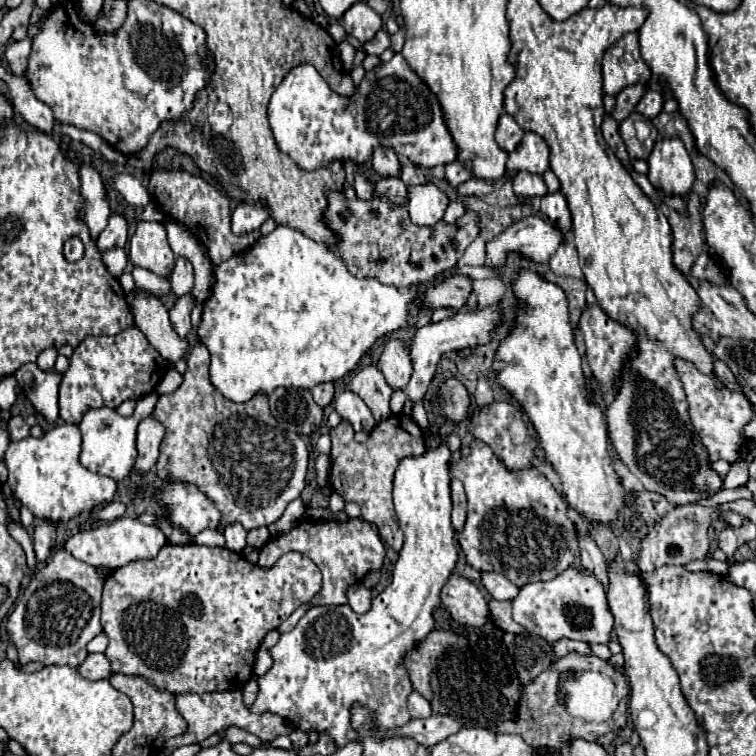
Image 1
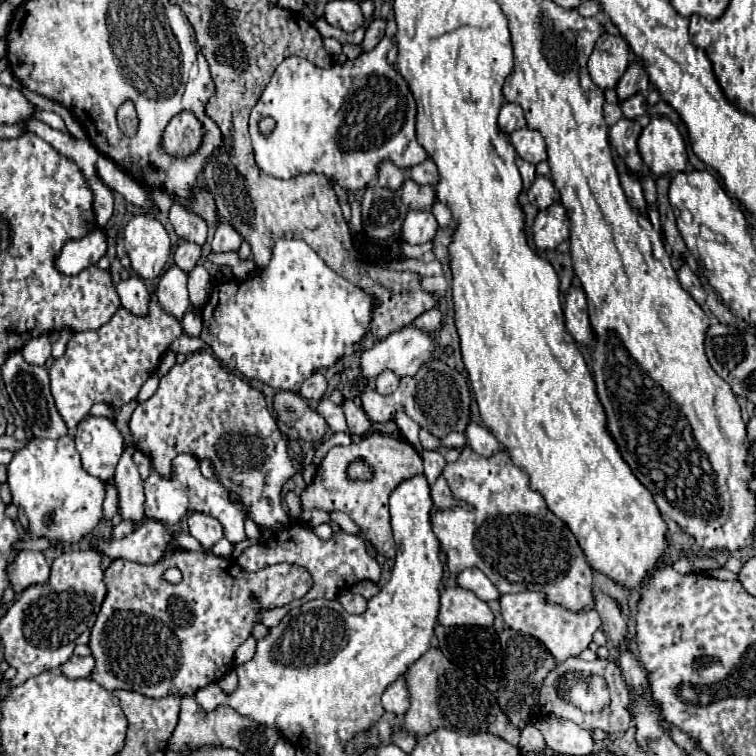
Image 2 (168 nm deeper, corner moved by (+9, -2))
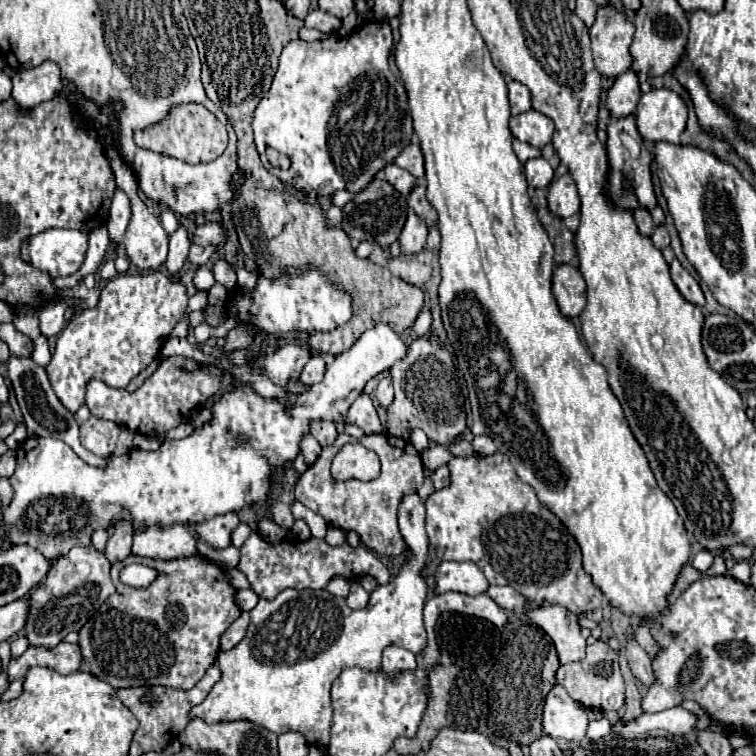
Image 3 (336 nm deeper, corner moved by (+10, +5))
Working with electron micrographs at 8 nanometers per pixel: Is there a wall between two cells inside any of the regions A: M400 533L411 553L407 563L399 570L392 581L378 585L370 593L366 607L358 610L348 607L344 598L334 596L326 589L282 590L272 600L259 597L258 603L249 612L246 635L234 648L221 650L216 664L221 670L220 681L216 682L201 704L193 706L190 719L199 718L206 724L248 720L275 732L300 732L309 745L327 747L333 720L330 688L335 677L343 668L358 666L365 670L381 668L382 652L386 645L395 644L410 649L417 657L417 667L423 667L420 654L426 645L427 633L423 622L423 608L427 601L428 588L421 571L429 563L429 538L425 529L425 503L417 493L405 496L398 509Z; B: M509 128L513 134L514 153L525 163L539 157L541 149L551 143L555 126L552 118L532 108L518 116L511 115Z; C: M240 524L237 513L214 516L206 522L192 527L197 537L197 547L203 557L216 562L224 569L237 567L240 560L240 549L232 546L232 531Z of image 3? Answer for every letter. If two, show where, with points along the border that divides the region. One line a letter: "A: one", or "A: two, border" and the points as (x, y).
A: one
B: two, border (513, 137), (527, 143), (540, 149)
C: two, border (197, 539), (202, 539), (216, 549), (230, 545)

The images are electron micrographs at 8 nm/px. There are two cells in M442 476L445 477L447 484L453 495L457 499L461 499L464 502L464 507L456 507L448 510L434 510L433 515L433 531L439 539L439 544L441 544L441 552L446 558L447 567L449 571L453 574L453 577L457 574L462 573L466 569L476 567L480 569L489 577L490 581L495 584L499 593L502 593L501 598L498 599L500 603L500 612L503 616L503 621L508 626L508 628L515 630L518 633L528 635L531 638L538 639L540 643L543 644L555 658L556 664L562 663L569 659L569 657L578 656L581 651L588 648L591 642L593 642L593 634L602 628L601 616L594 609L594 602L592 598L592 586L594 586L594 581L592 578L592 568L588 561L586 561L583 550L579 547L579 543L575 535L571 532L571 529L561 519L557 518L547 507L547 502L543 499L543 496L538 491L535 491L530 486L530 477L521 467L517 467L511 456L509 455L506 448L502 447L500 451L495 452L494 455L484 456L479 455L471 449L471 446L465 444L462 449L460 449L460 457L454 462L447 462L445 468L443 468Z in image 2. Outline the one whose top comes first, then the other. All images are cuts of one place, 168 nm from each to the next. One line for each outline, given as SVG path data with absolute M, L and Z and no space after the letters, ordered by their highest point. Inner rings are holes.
M465 444L462 449L460 449L460 457L454 462L447 462L445 468L443 468L442 476L445 477L447 484L453 495L457 499L461 499L464 502L464 507L456 507L448 510L434 510L433 515L433 531L439 539L439 544L441 544L441 552L446 558L447 567L449 571L453 574L453 577L457 574L462 573L466 569L476 567L480 569L489 577L490 581L495 584L499 593L502 594L511 594L511 593L520 593L521 591L542 591L545 593L545 598L548 603L559 604L566 609L571 611L583 611L588 610L588 608L594 608L594 602L592 598L592 586L594 586L594 581L592 578L592 568L588 561L586 561L583 550L579 547L579 543L575 535L571 532L571 529L561 519L557 518L547 507L547 502L543 499L543 496L538 491L535 491L530 486L530 477L521 467L517 467L511 456L509 455L506 448L502 447L500 451L495 452L494 455L484 456L479 455L471 449L471 446Z
M521 591L502 594L498 599L503 621L508 628L518 633L538 639L555 658L556 664L569 657L578 656L593 642L593 634L602 628L601 616L594 608L583 611L571 611L559 604L548 603L542 591Z

